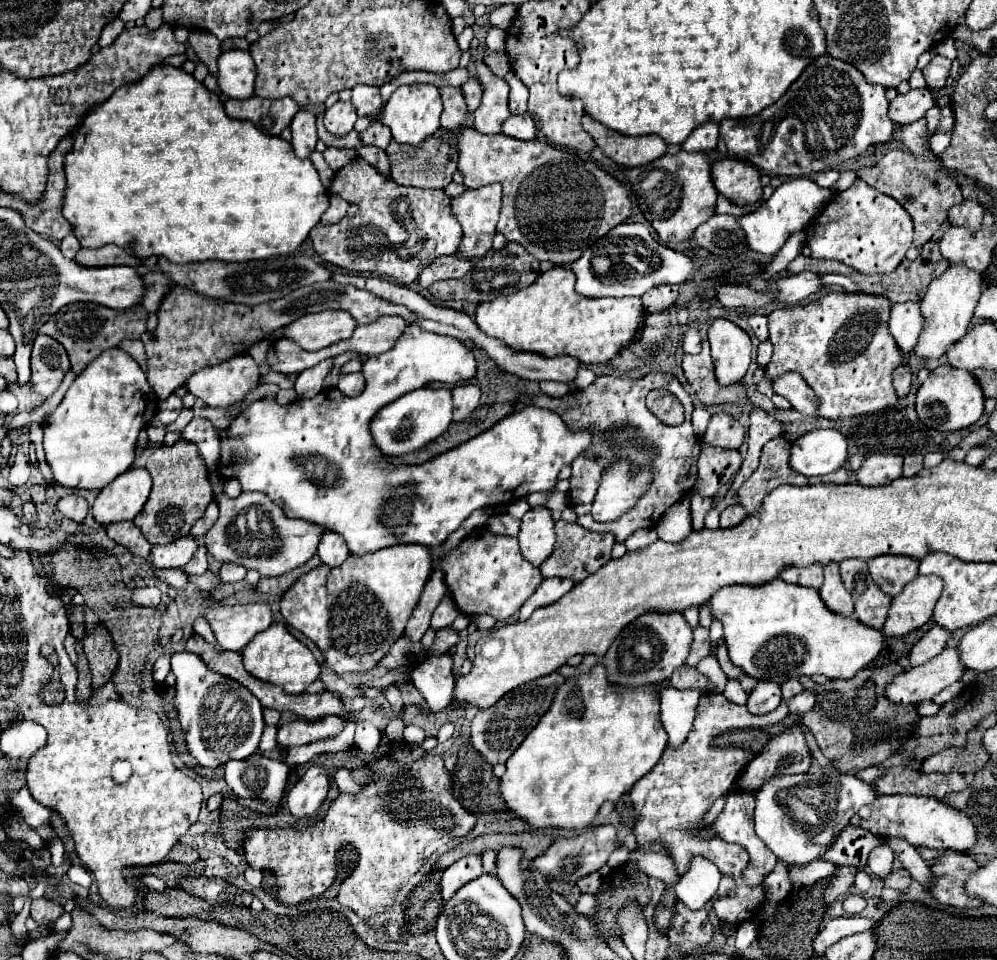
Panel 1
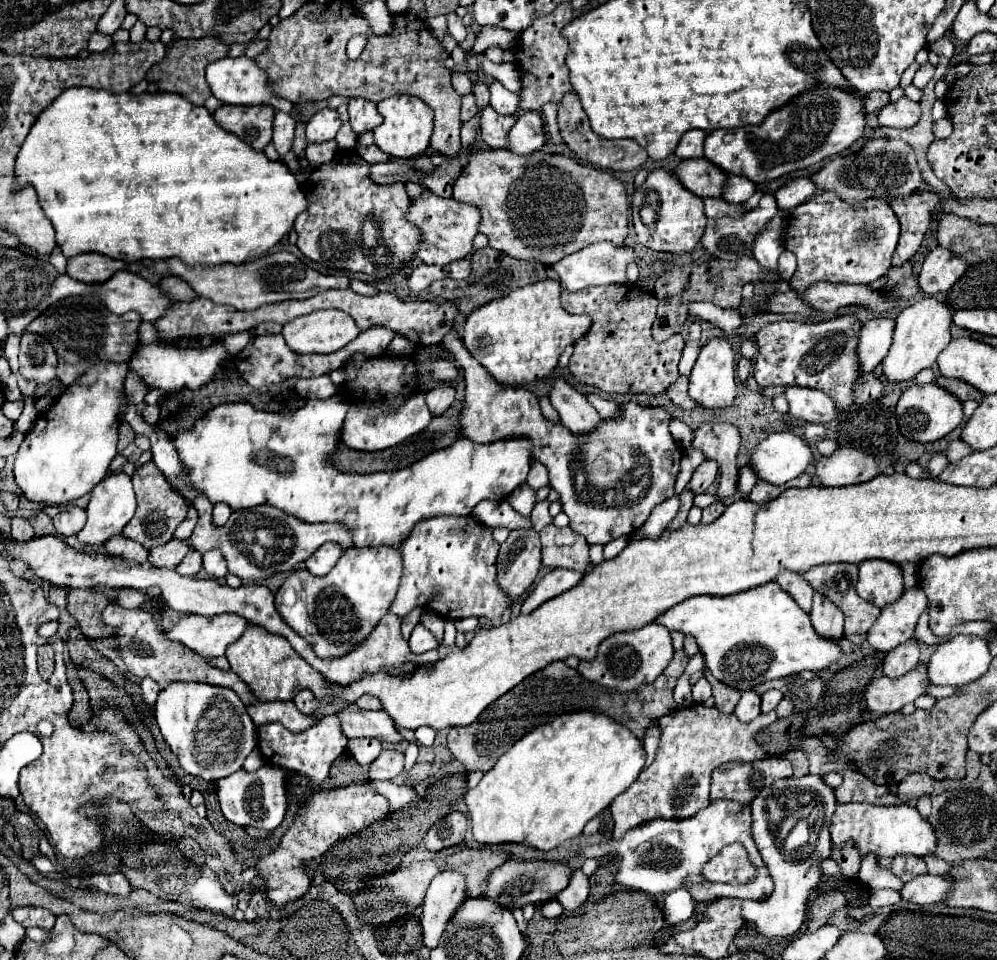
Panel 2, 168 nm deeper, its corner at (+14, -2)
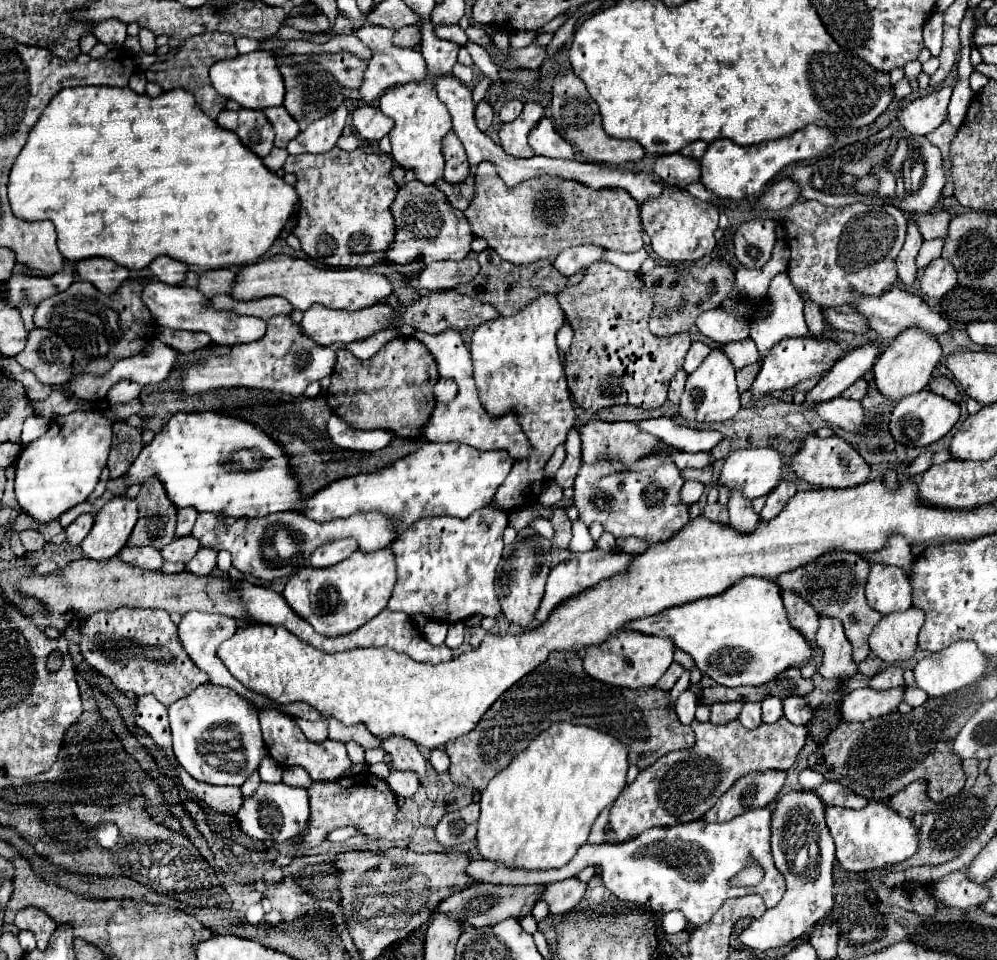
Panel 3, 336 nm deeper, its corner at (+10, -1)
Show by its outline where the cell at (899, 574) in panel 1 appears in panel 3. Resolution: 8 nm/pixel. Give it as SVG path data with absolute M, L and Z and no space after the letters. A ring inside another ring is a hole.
M871 564L865 596L867 604L879 614L903 612L911 608L911 584L907 574L897 566Z

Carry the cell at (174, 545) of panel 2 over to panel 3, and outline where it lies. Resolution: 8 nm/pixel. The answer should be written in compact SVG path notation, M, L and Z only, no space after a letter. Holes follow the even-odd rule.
M193 536L175 538L171 544L167 544L161 550L161 556L165 558L165 562L185 562L187 564L197 554L199 548L201 548L201 544Z

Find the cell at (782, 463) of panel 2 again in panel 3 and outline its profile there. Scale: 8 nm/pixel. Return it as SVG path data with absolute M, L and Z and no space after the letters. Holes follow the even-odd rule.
M769 446L767 448L747 448L747 450L731 452L729 458L725 460L723 470L721 470L721 476L717 480L717 490L707 494L707 502L717 502L719 488L721 486L725 486L729 490L739 490L739 494L745 496L747 500L765 496L765 494L769 494L779 484L779 478L781 478L783 468L785 468L783 456L777 450L769 448Z

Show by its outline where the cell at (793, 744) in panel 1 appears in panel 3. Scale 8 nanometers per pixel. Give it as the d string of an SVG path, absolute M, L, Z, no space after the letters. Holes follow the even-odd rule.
M755 772L733 784L733 788L717 800L717 804L703 816L705 822L725 822L753 808L765 808L775 802L785 782L785 772Z

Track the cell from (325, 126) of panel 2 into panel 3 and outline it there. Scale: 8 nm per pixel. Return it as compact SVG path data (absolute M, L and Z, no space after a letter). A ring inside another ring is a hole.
M339 106L333 114L309 124L303 132L299 132L299 136L293 138L291 144L287 146L287 152L291 156L329 152L337 144L347 116L349 116L349 110L345 106Z

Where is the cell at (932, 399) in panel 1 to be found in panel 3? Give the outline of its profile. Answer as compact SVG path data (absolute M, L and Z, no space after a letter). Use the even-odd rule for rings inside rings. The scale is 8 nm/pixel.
M929 390L917 392L913 396L907 396L905 400L899 400L897 406L891 412L891 422L889 422L889 430L893 440L897 440L897 444L903 446L913 446L915 448L923 448L929 446L933 442L937 442L939 438L943 438L959 420L959 406L945 400L943 396L937 396Z

